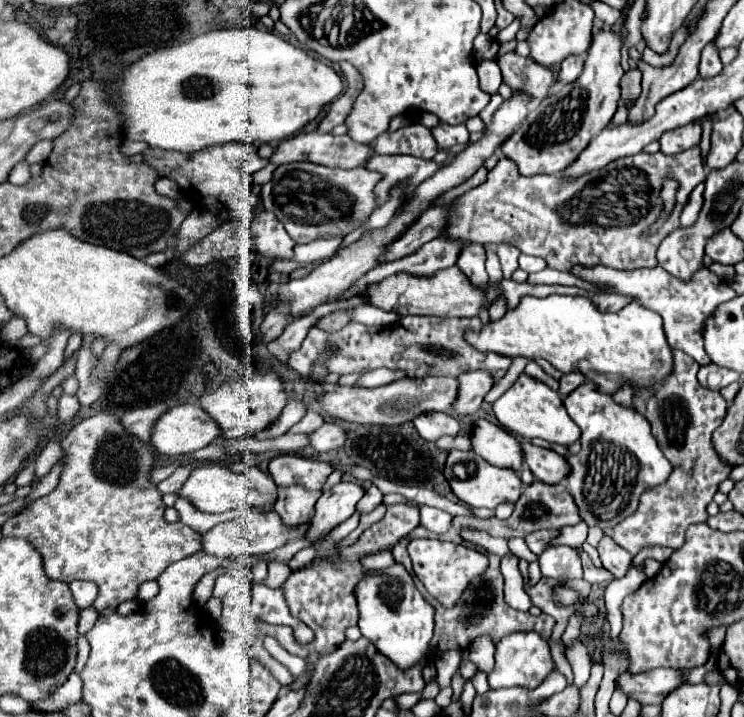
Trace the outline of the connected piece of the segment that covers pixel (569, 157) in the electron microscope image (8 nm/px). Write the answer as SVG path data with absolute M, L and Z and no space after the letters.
M602 30L594 34L594 42L586 56L584 72L572 84L556 84L550 88L546 100L532 104L526 120L518 126L518 130L502 144L502 156L514 160L522 176L536 174L562 174L572 160L576 160L596 132L604 130L618 108L620 100L620 80L624 70L620 66L620 38Z

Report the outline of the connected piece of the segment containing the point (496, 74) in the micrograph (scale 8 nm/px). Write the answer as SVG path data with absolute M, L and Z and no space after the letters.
M480 60L478 66L478 78L480 78L480 86L488 92L488 94L494 94L498 90L498 86L502 84L502 74L500 74L500 68L494 60Z

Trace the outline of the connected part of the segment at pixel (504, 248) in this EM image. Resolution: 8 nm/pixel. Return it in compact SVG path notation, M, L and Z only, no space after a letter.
M500 244L496 254L498 254L498 258L500 258L502 272L504 272L506 280L510 280L512 274L518 270L518 256L520 256L520 250L514 248L514 246L508 246L508 244Z

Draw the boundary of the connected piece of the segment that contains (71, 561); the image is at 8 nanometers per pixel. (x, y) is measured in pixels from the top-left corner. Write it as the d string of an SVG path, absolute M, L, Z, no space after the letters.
M96 414L96 416L90 416L86 420L82 420L80 424L76 424L68 436L60 442L62 446L62 474L60 474L60 482L58 486L48 494L48 496L42 496L38 500L34 500L28 508L24 508L24 512L20 512L18 516L12 516L4 526L2 526L2 534L4 536L18 536L18 538L24 538L28 540L44 558L44 570L46 574L52 578L52 580L60 580L60 582L72 582L72 580L92 580L98 584L100 592L98 592L98 598L94 602L94 608L100 612L102 608L110 608L110 606L118 606L126 600L134 600L136 594L138 594L138 586L142 582L148 582L148 580L156 580L164 568L176 560L182 560L186 556L192 556L196 552L202 550L202 534L194 532L192 528L186 528L186 524L182 522L166 522L164 520L164 502L162 502L162 494L158 488L150 482L150 472L154 470L154 454L152 454L152 448L150 444L142 444L136 436L130 436L126 432L126 428L122 428L122 422L118 416L114 414Z

